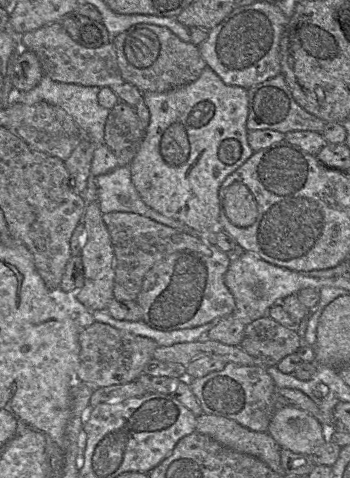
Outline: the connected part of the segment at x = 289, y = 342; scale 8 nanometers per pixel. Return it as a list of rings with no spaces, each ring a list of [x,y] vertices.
[[[265,316],[246,325],[240,347],[259,359],[264,367],[272,367],[287,355],[297,352],[300,338],[297,331]]]

